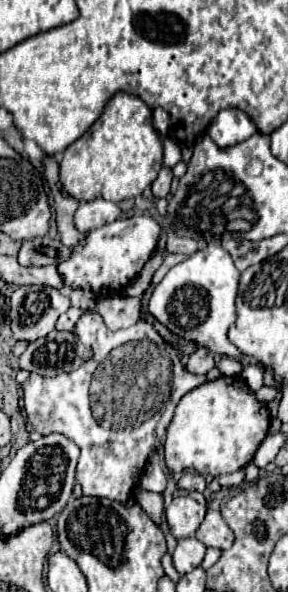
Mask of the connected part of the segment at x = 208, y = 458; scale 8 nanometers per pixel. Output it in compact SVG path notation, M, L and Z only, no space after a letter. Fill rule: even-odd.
M220 377L216 381L202 383L182 397L174 417L166 429L164 459L172 473L184 473L194 469L212 477L234 473L242 469L266 439L270 415L264 403L258 403L254 393L238 377Z

